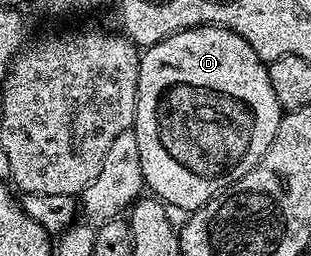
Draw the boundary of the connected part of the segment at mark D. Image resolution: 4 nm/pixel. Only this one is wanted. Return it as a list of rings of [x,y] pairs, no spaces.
[[[195,27],[182,33],[174,33],[174,37],[166,37],[166,41],[158,41],[158,45],[147,48],[140,57],[140,72],[138,73],[138,97],[136,98],[136,122],[134,130],[138,137],[138,149],[142,152],[142,177],[144,186],[155,198],[163,201],[169,208],[181,207],[184,213],[191,213],[206,205],[220,192],[226,190],[232,183],[237,183],[270,149],[270,141],[274,141],[274,133],[278,133],[282,108],[278,97],[274,97],[274,89],[270,86],[268,68],[264,60],[250,49],[238,33],[221,27]]]

